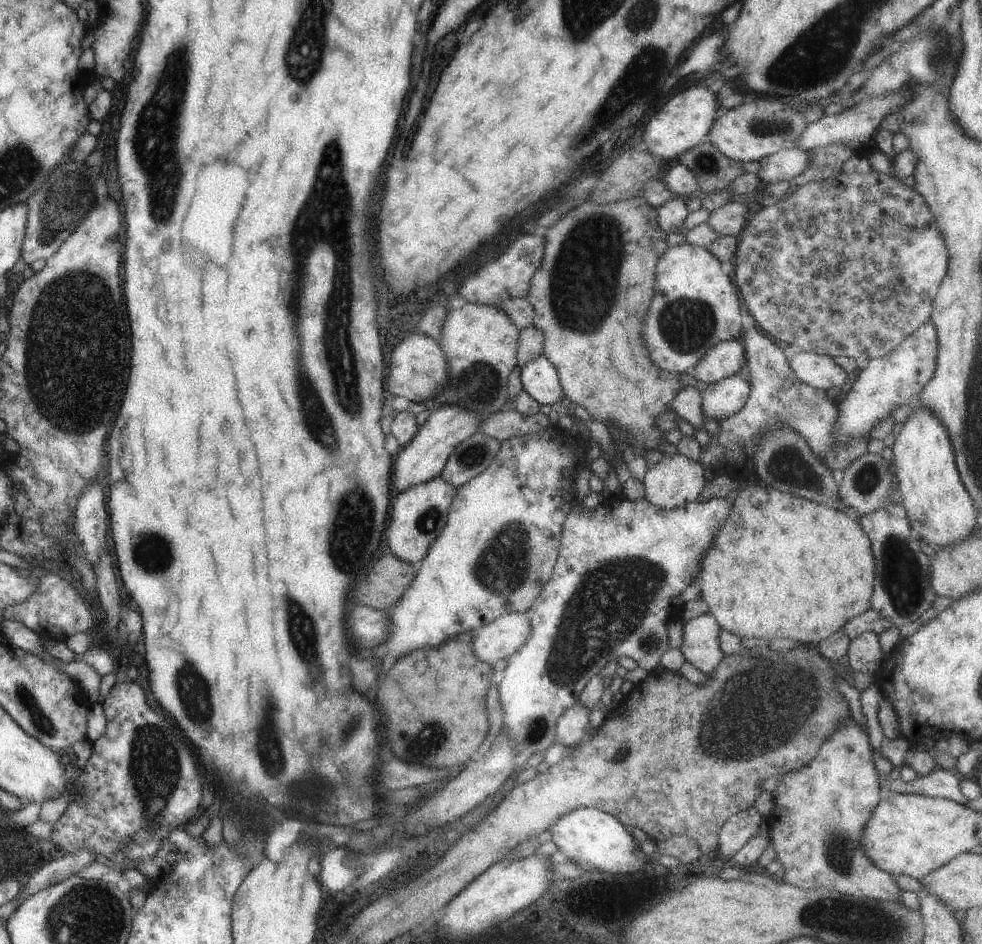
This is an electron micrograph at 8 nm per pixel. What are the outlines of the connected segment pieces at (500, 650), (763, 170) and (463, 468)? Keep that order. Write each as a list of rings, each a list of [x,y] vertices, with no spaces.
[[[507,613],[488,625],[474,628],[470,633],[474,655],[492,665],[525,644],[530,635],[530,624],[525,613]]]
[[[793,148],[774,152],[761,160],[757,176],[759,182],[764,180],[766,184],[775,181],[790,181],[794,176],[800,175],[809,165],[808,152],[805,149]]]
[[[479,431],[473,432],[453,448],[439,477],[457,489],[487,468],[499,445],[497,439]]]

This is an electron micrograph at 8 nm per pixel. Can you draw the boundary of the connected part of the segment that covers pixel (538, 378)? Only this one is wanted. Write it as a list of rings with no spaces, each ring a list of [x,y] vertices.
[[[543,354],[520,366],[519,380],[522,390],[538,405],[551,405],[564,396],[557,373]]]

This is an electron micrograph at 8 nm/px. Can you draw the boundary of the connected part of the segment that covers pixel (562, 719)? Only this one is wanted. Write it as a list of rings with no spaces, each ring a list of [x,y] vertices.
[[[580,702],[565,709],[557,719],[554,728],[554,742],[571,747],[581,740],[589,729],[587,715],[589,710]]]

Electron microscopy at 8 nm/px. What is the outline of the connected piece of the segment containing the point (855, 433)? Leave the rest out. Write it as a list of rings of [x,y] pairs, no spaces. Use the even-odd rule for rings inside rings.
[[[929,320],[922,322],[917,328],[913,329],[895,348],[892,348],[887,354],[874,359],[869,359],[867,366],[860,370],[852,386],[846,391],[846,396],[838,402],[837,418],[832,424],[832,440],[839,443],[858,437],[869,437],[869,430],[873,428],[882,418],[890,416],[890,412],[897,407],[907,405],[912,399],[915,399],[921,392],[921,389],[929,382],[934,373],[936,365],[936,332]]]

